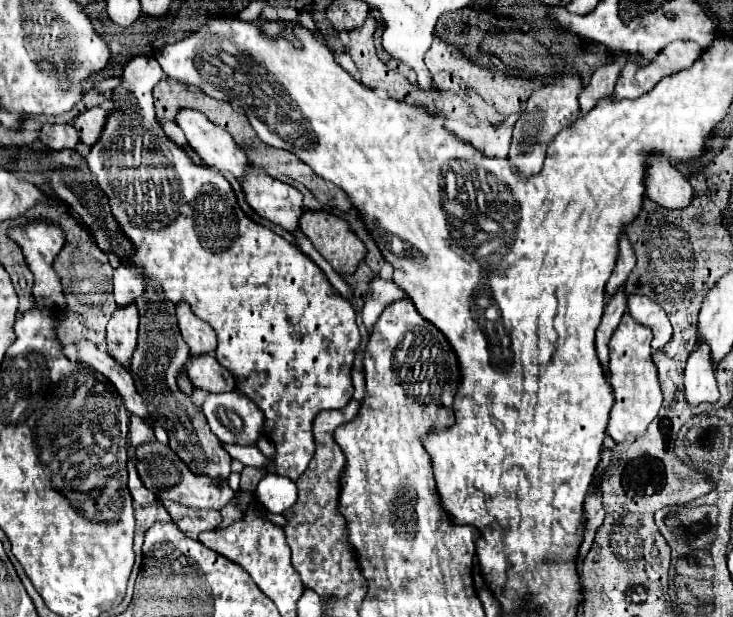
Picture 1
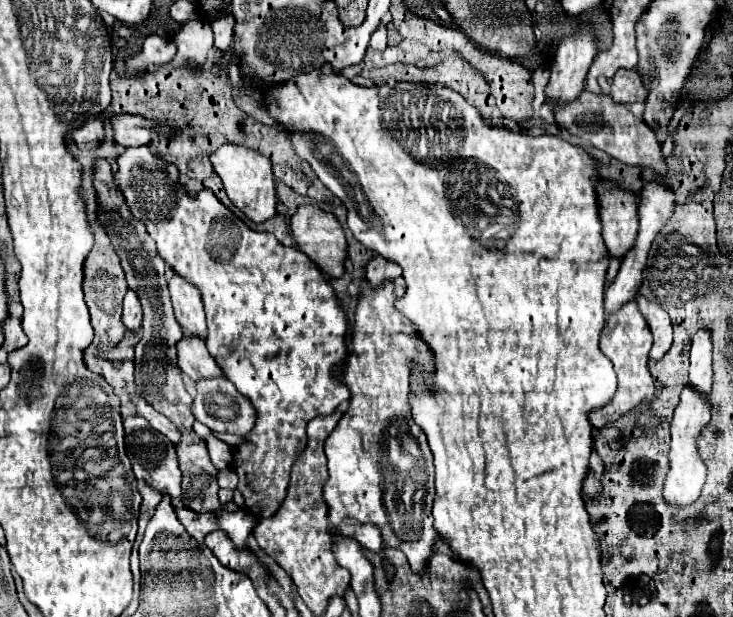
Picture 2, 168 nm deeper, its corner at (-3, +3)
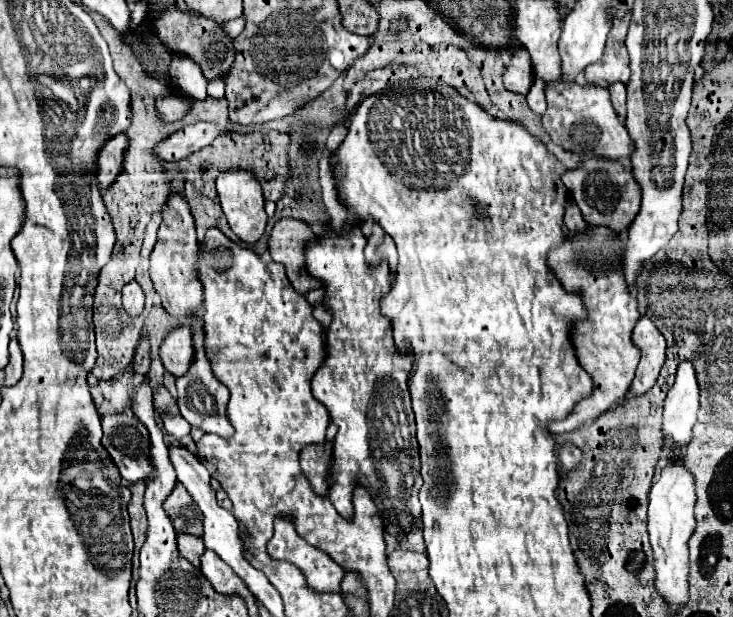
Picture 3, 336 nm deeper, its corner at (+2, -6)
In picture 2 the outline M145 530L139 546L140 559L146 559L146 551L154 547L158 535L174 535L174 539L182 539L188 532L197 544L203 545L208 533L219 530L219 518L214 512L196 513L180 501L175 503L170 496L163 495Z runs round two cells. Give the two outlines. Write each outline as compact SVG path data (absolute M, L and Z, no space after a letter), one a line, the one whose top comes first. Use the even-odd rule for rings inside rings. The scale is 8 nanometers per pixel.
M163 495L162 502L156 507L156 512L147 523L144 539L139 546L140 559L146 559L146 551L154 547L154 539L158 539L158 535L174 535L174 539L182 539L182 535L186 535L186 528L178 522L174 503L170 496Z
M180 501L174 503L174 509L178 522L186 528L186 531L199 545L203 545L203 541L208 533L219 530L219 518L216 513L196 513L189 507L183 506Z

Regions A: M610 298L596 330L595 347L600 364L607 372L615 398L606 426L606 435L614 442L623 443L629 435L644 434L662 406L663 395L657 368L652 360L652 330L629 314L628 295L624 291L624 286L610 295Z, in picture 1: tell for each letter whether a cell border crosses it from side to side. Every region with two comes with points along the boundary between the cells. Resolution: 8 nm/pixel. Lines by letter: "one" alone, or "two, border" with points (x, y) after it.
A: two, border (627, 311), (621, 316), (620, 322), (614, 328), (607, 342), (607, 371)

